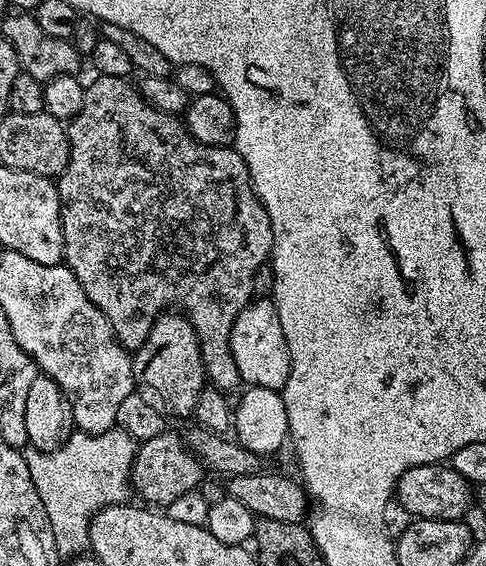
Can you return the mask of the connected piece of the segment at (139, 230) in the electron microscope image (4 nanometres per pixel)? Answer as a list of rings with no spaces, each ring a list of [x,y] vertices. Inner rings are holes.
[[[96,74],[92,83],[84,86],[85,105],[81,105],[81,113],[77,113],[66,124],[69,137],[69,161],[63,174],[58,176],[59,200],[61,201],[61,225],[65,233],[65,266],[81,281],[81,289],[105,313],[109,325],[114,329],[119,342],[128,349],[137,349],[149,337],[149,329],[157,321],[159,315],[168,309],[178,309],[186,314],[189,322],[199,338],[199,348],[207,377],[212,388],[224,393],[231,393],[241,380],[230,349],[230,334],[238,314],[247,307],[256,294],[255,275],[259,268],[271,258],[273,245],[273,223],[269,221],[269,213],[265,213],[263,202],[255,195],[251,184],[251,174],[243,158],[235,152],[234,146],[210,147],[197,141],[187,132],[187,124],[182,118],[159,111],[151,107],[141,98],[134,86],[121,77],[109,77]]]

